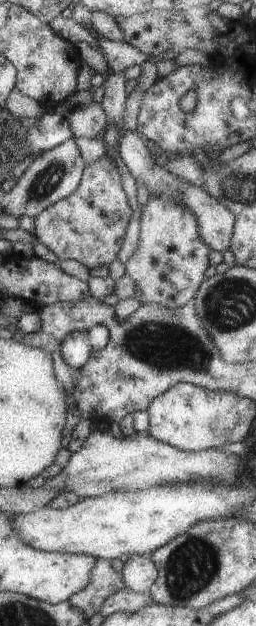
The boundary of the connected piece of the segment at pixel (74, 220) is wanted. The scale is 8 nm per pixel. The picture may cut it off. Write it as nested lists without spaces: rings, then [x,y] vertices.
[[[108,155],[87,164],[78,188],[67,198],[58,200],[35,218],[34,235],[60,261],[74,259],[89,270],[110,264],[126,234],[132,210],[122,190],[122,178]]]

